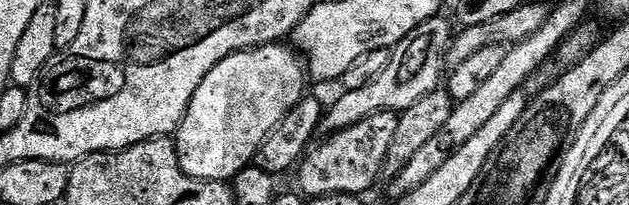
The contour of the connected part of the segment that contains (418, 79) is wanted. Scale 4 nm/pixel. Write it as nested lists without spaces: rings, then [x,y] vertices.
[[[435,16],[422,22],[422,26],[410,30],[410,34],[406,34],[406,38],[402,38],[402,42],[391,49],[392,57],[386,70],[382,70],[382,74],[374,78],[374,82],[366,82],[366,86],[361,86],[358,90],[341,91],[340,97],[332,105],[327,105],[324,117],[320,119],[319,135],[330,137],[376,112],[401,114],[432,91],[439,89],[446,76],[448,50],[452,46],[454,35],[453,21],[449,17],[448,21],[446,16]]]

